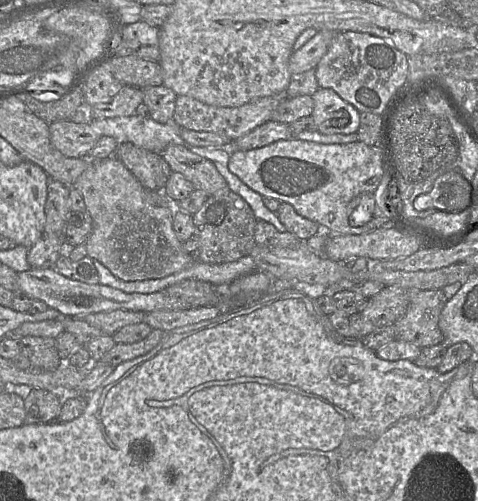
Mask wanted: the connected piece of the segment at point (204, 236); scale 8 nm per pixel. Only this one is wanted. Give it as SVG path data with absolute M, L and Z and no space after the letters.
M230 189L209 196L199 211L192 216L195 226L194 237L200 245L199 260L195 262L234 262L249 256L256 246L254 234L258 220L247 202Z

